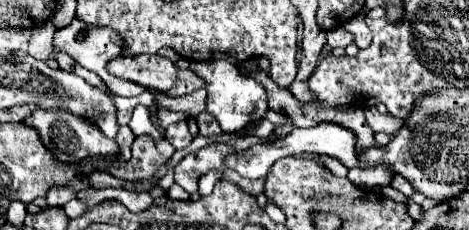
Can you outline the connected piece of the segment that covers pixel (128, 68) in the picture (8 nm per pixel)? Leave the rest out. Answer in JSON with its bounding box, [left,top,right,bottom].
[107,54,177,90]

